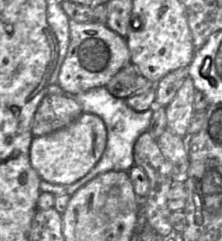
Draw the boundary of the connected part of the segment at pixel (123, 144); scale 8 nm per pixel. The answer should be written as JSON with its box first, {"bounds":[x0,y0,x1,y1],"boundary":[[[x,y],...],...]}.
{"bounds":[47,84,153,196],"boundary":[[[51,84],[47,87],[47,94],[60,94],[75,99],[82,107],[84,113],[98,115],[104,122],[107,130],[106,148],[97,164],[81,179],[70,184],[66,188],[66,194],[71,196],[79,188],[84,186],[94,177],[108,171],[128,172],[134,165],[133,149],[138,137],[149,130],[153,109],[149,108],[143,112],[133,110],[126,102],[126,99],[112,95],[105,86],[96,87],[88,91],[71,94],[65,92],[58,84]]]}

